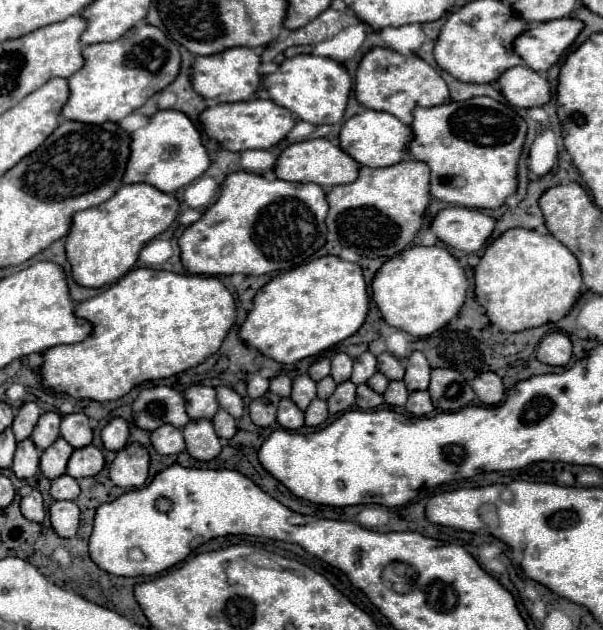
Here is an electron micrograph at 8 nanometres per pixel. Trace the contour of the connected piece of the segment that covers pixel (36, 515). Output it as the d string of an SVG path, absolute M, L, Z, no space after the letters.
M34 489L28 497L22 499L20 503L20 509L22 509L22 515L30 521L36 521L36 523L42 523L44 519L44 503L42 503L42 493L38 489Z

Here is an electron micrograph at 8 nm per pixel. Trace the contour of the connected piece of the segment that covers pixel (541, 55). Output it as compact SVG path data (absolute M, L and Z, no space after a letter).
M572 17L530 25L530 31L514 39L514 51L518 51L526 67L536 73L546 73L572 45L582 27L582 21Z

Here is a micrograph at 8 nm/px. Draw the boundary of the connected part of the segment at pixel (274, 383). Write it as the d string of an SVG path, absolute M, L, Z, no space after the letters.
M278 375L278 377L270 379L270 391L280 397L288 397L292 391L292 379L286 375Z

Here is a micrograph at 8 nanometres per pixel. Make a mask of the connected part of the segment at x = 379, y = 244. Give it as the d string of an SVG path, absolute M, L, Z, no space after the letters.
M404 159L390 167L360 167L358 179L348 185L336 185L326 193L330 205L326 227L344 247L356 247L362 257L394 257L404 251L422 225L428 195L430 169L426 163Z

